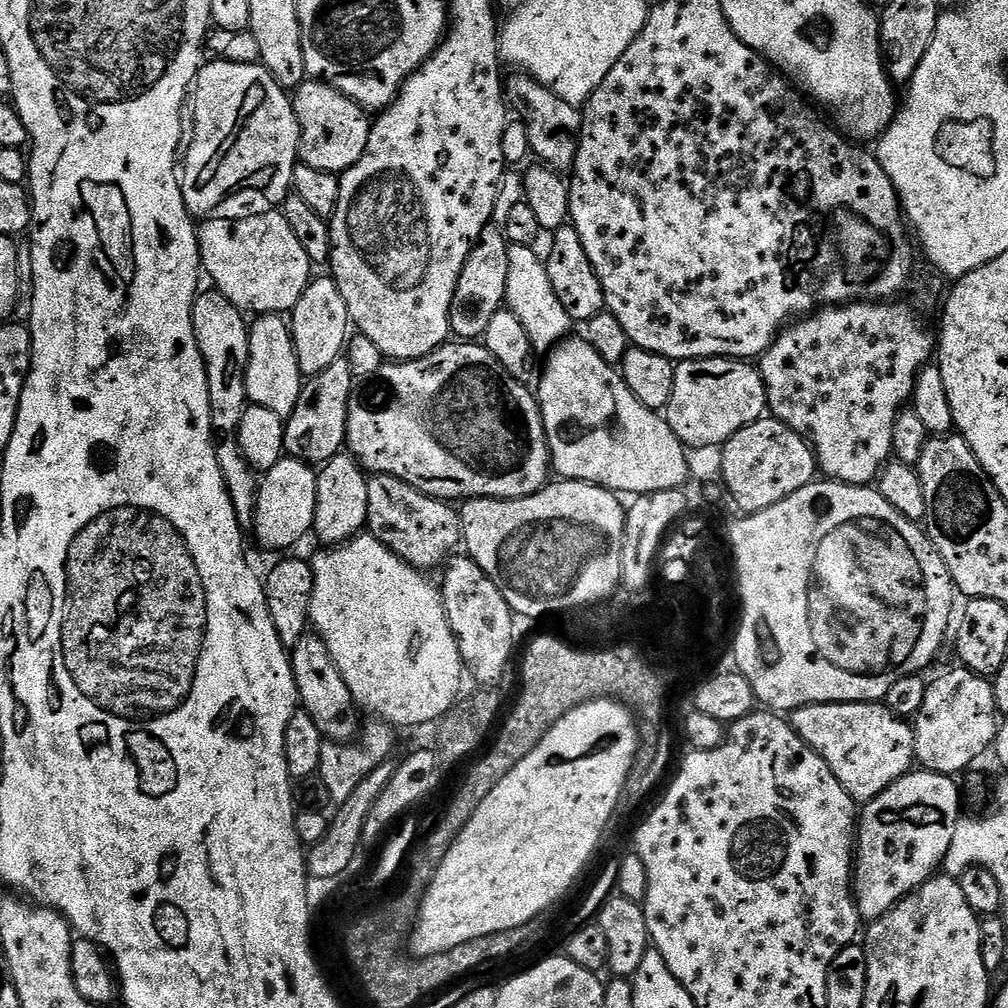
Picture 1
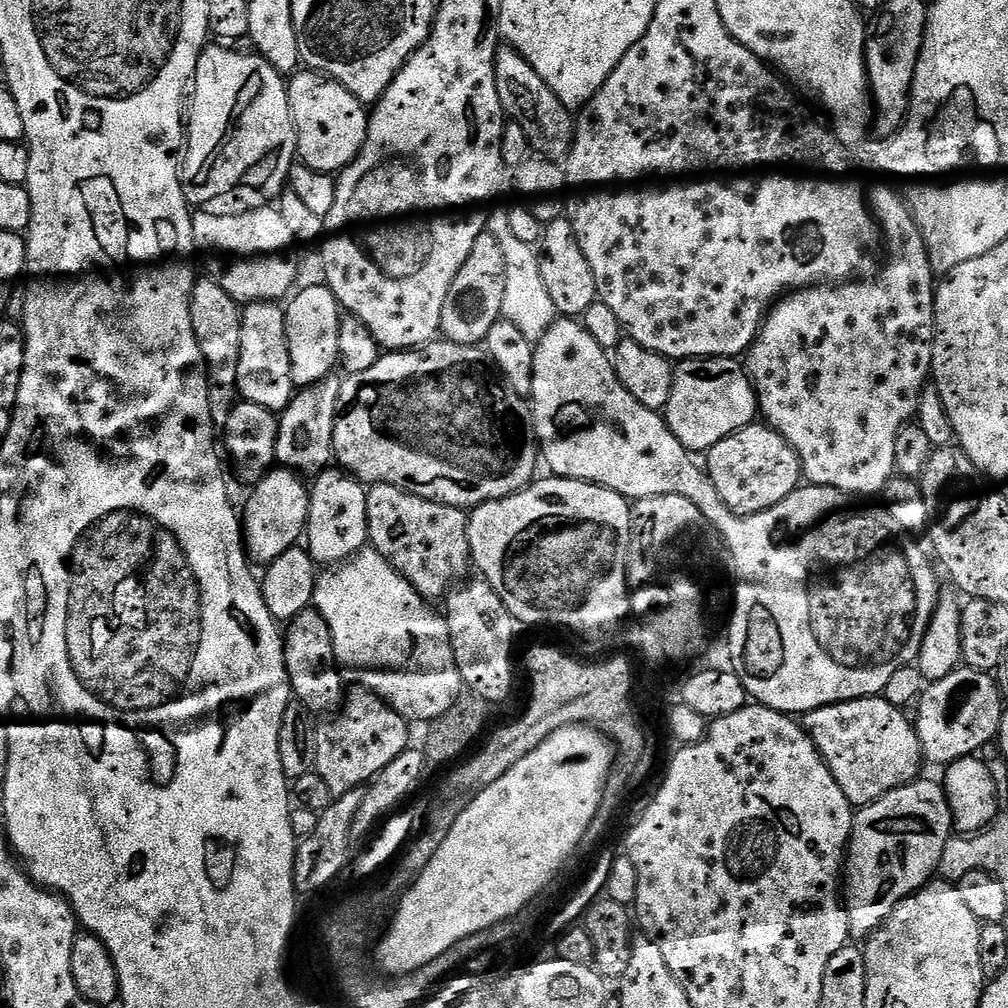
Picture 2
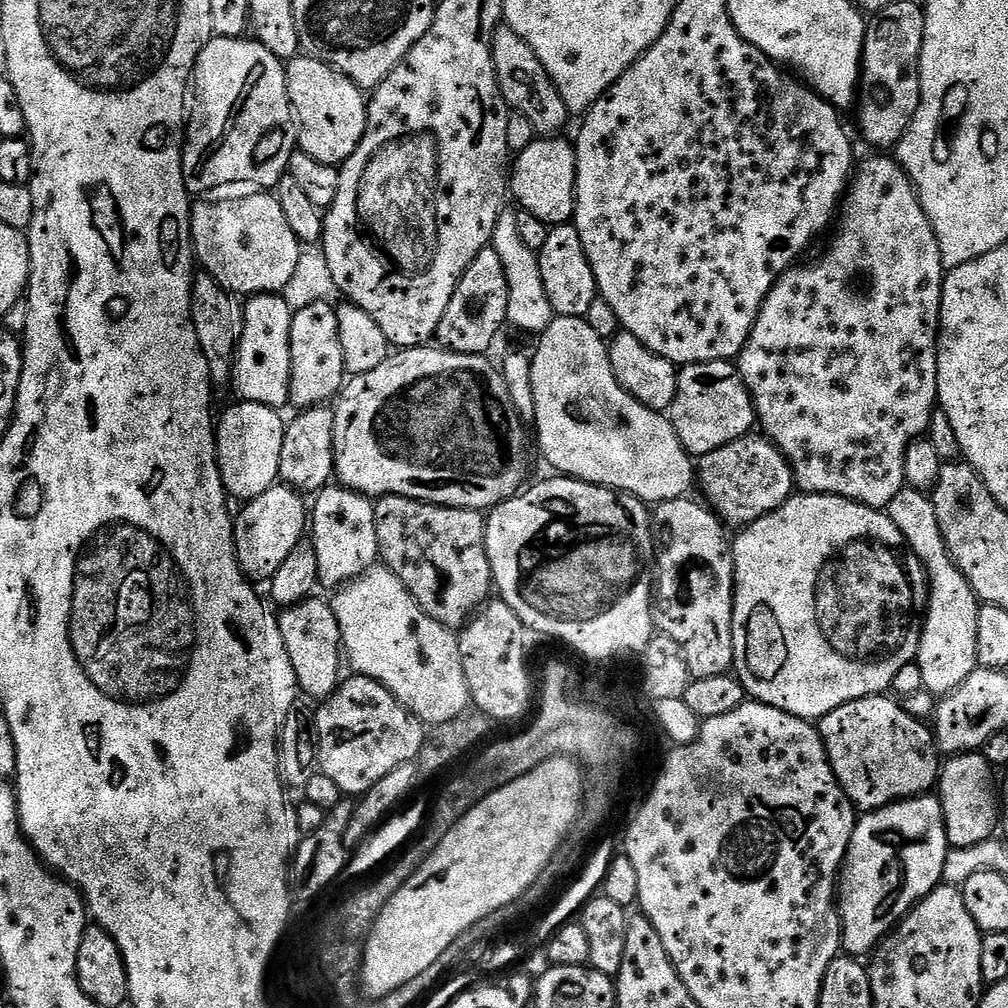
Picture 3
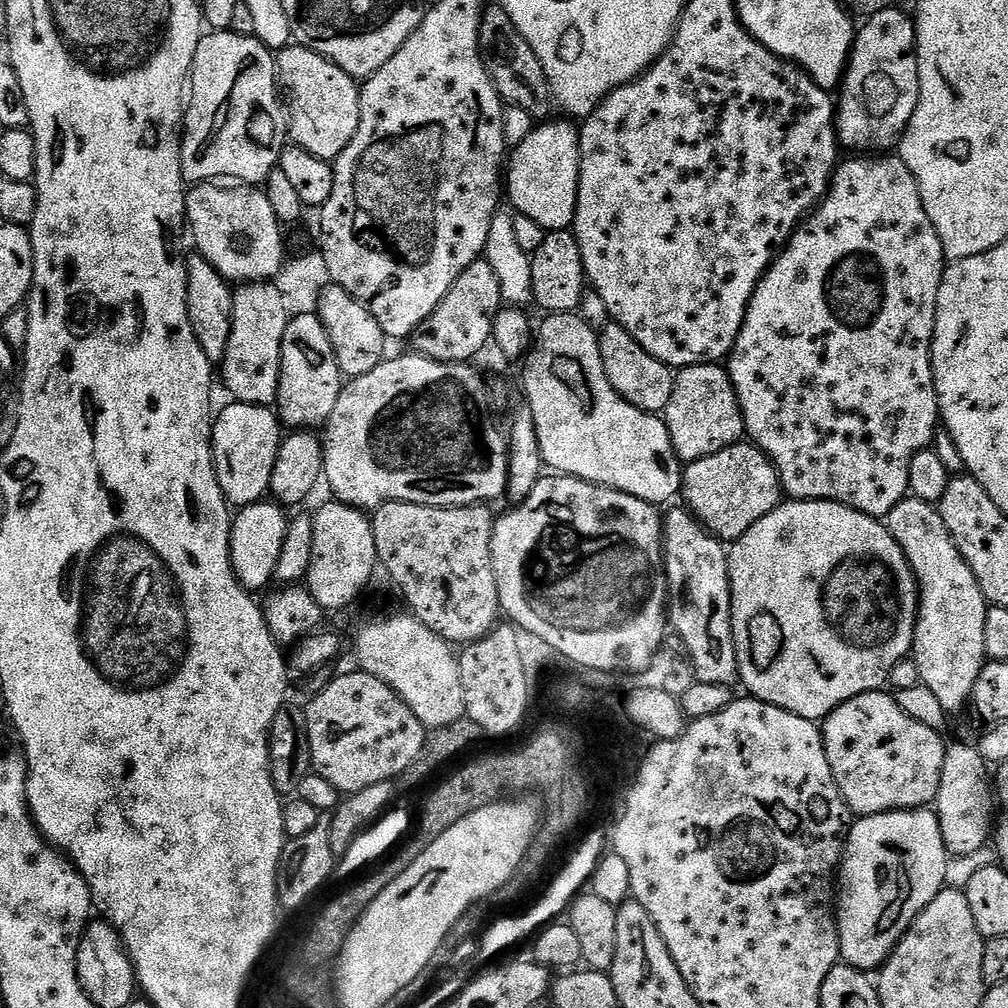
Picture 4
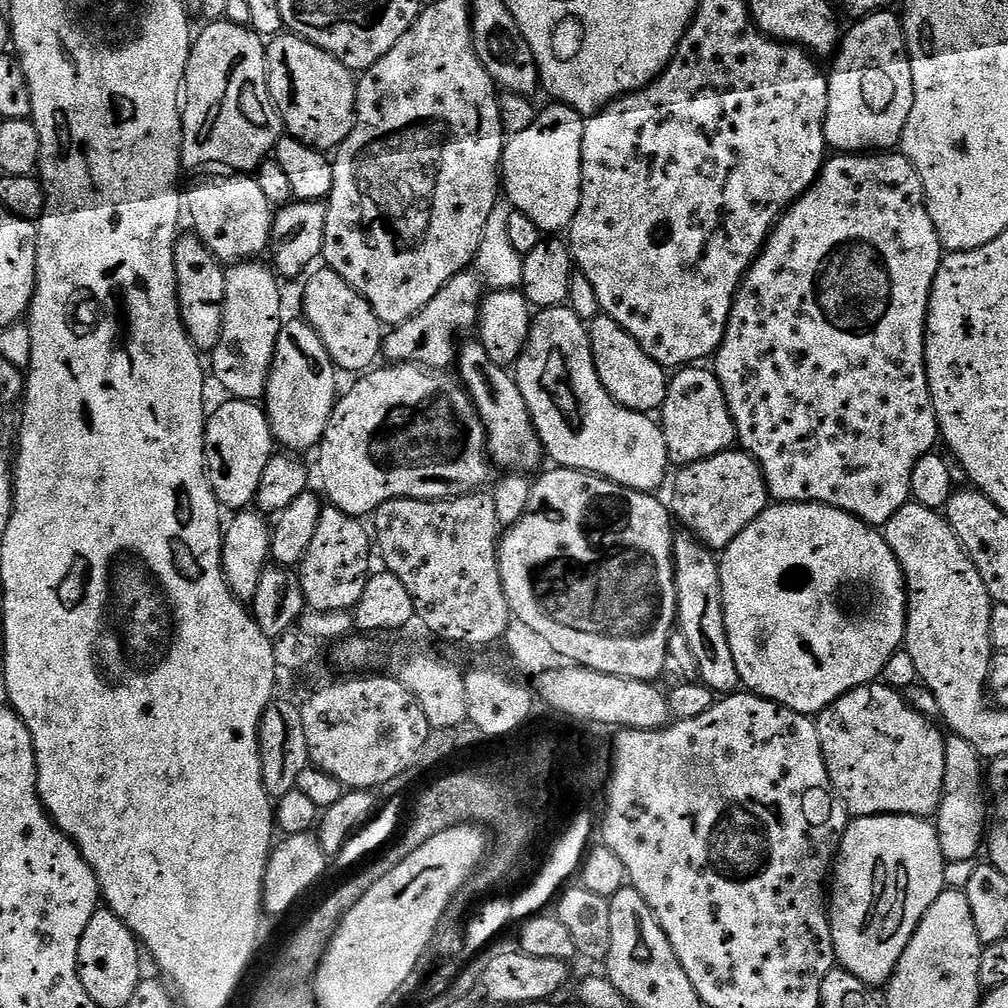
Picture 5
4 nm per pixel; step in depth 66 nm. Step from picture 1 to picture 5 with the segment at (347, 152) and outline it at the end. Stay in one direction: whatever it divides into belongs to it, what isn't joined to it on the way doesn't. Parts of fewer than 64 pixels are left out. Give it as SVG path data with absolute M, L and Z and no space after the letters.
M277 34L267 41L266 62L268 63L268 92L272 103L280 113L287 135L300 140L306 146L321 150L335 150L340 147L356 125L356 85L357 77L338 58L326 54L318 46L306 42L301 36Z

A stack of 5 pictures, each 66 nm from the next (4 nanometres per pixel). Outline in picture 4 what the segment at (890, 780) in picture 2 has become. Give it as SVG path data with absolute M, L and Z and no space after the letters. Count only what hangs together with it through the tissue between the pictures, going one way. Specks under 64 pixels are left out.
M887 691L879 692L863 692L854 698L850 698L846 702L842 702L822 721L822 731L824 733L824 749L826 750L826 758L830 762L830 770L834 774L834 782L838 786L838 790L842 794L844 801L848 803L849 813L855 814L857 817L873 816L874 814L882 814L883 812L903 812L913 808L926 808L935 801L939 790L939 782L942 781L940 771L943 766L944 749L946 747L945 737L929 728L922 723L915 721L914 718L906 714L896 701L895 695L889 694Z

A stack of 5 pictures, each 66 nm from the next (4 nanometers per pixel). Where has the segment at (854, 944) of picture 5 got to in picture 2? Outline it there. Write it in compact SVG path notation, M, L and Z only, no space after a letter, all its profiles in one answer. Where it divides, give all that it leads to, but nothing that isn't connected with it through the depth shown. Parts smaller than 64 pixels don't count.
M917 778L911 784L904 784L901 788L895 788L890 794L886 794L880 800L875 800L873 804L863 805L855 813L852 822L852 839L848 841L848 850L846 853L846 875L842 880L842 899L848 910L848 931L853 937L861 936L867 938L872 935L876 929L885 924L892 917L892 912L904 901L908 896L912 896L915 892L920 891L933 879L932 876L936 872L936 867L941 867L944 851L949 840L953 839L954 829L952 823L952 810L948 804L948 795L945 792L943 783L932 780L924 780L925 778Z

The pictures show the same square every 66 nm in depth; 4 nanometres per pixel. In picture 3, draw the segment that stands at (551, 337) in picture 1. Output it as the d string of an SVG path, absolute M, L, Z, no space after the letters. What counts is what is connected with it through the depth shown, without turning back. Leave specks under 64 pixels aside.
M515 211L501 212L492 231L490 247L496 252L498 262L504 271L504 281L508 287L507 323L521 328L524 332L533 332L533 334L544 332L550 326L554 313L546 298L546 290L542 286L542 274L538 270L536 262L537 253L531 252L518 235Z

